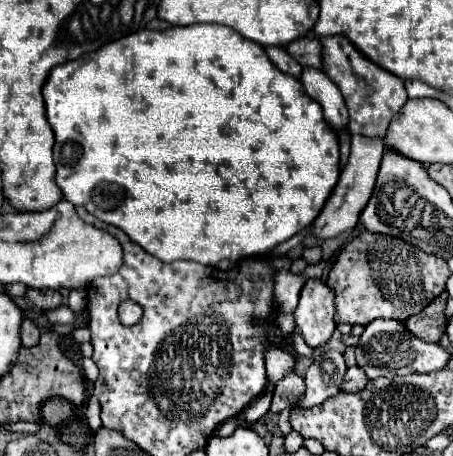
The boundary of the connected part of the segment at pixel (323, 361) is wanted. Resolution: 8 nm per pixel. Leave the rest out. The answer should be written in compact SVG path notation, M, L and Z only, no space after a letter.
M323 350L315 356L315 362L309 366L305 376L305 394L295 404L297 408L313 408L325 402L327 398L339 394L339 386L345 376L345 358L335 350Z

